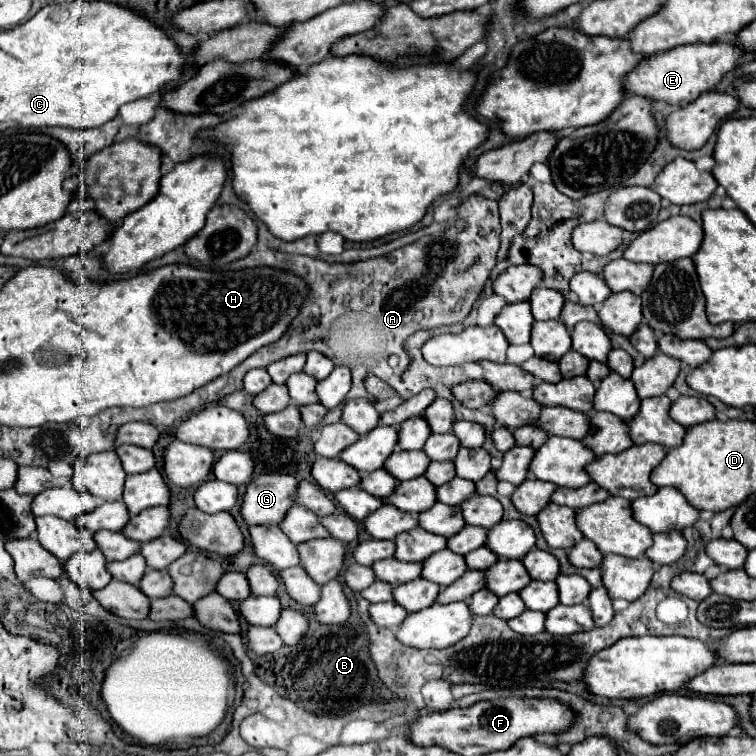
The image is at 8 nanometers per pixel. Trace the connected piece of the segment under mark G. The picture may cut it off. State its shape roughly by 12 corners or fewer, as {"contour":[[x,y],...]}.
{"contour":[[290,474],[254,478],[242,498],[248,526],[276,526],[294,506]]}

